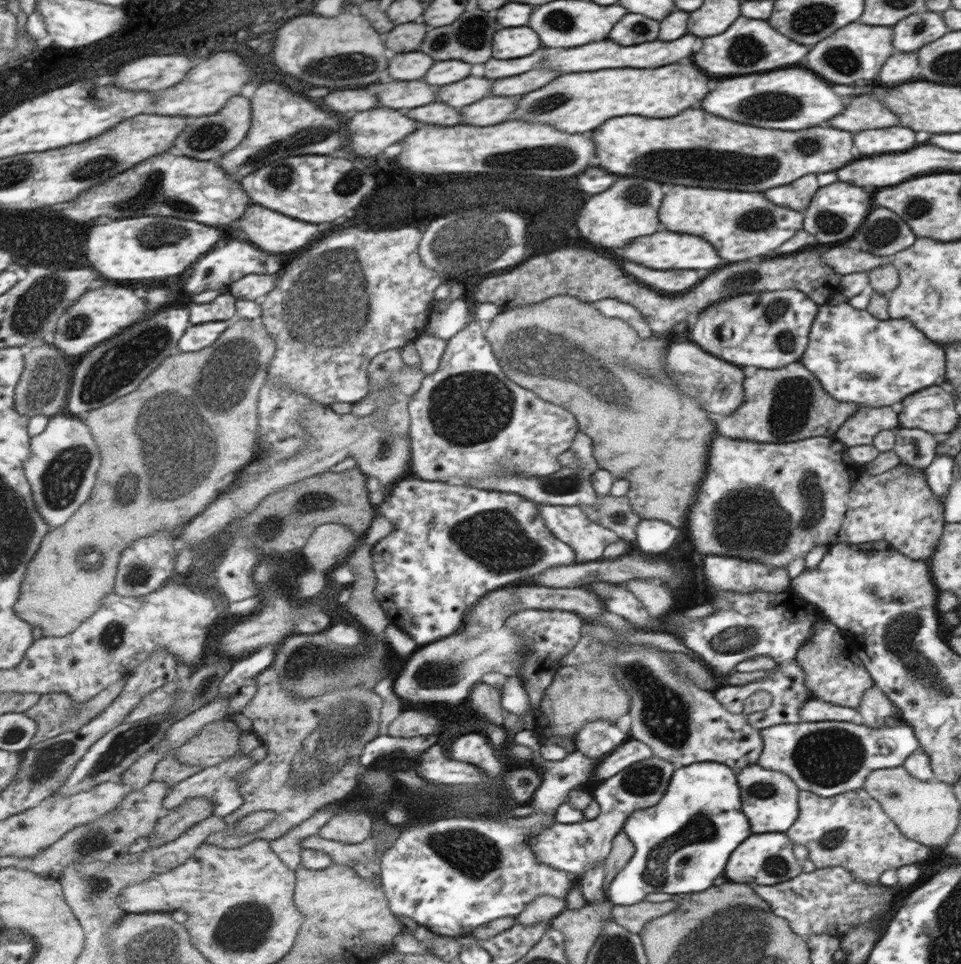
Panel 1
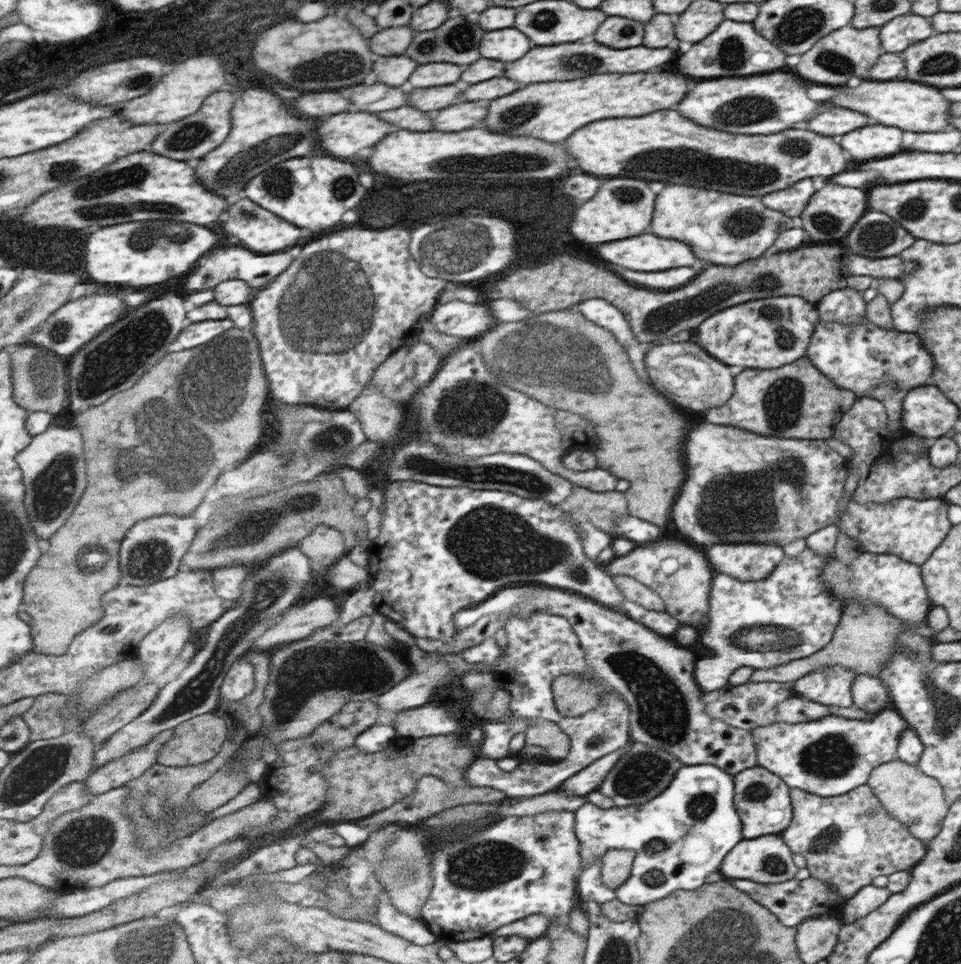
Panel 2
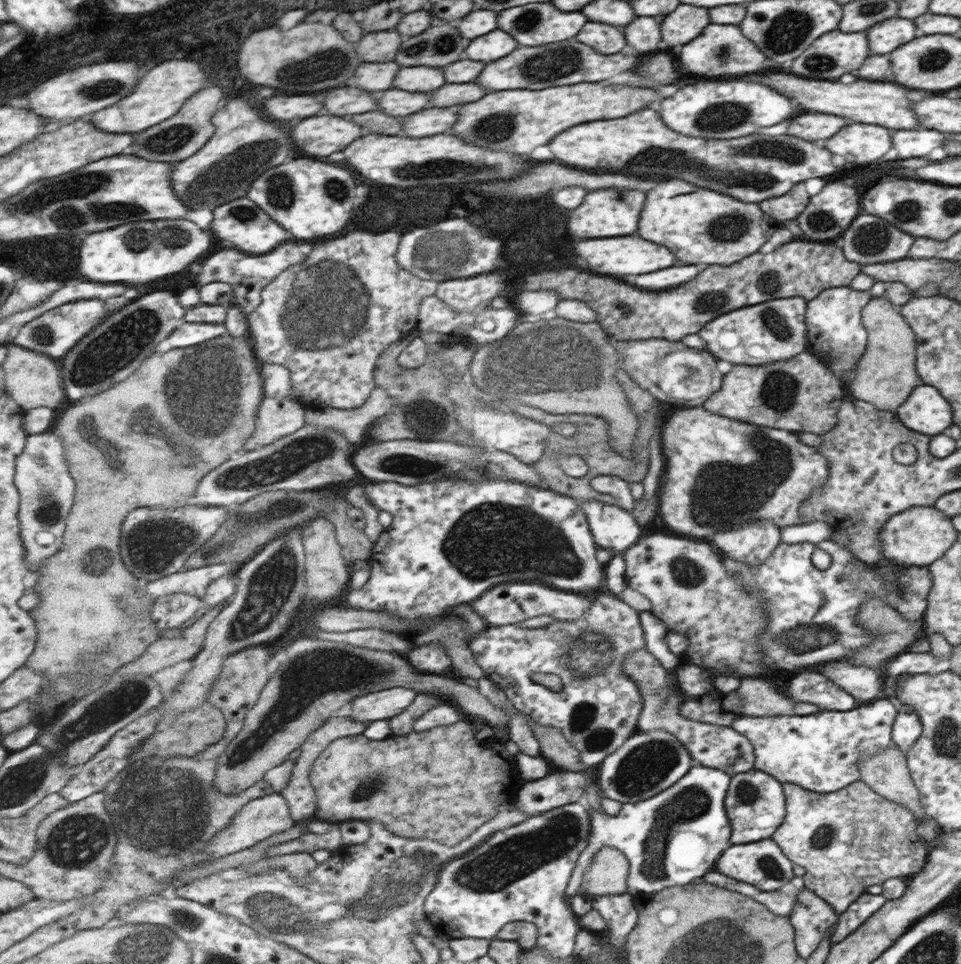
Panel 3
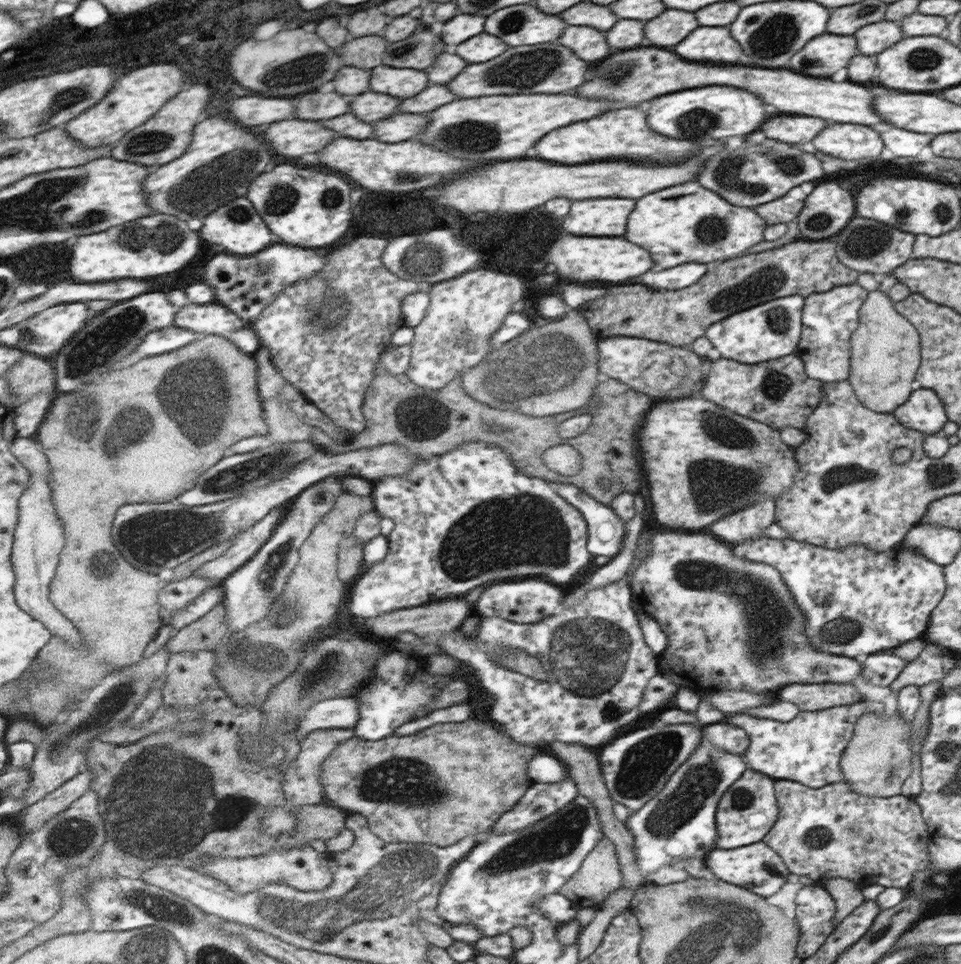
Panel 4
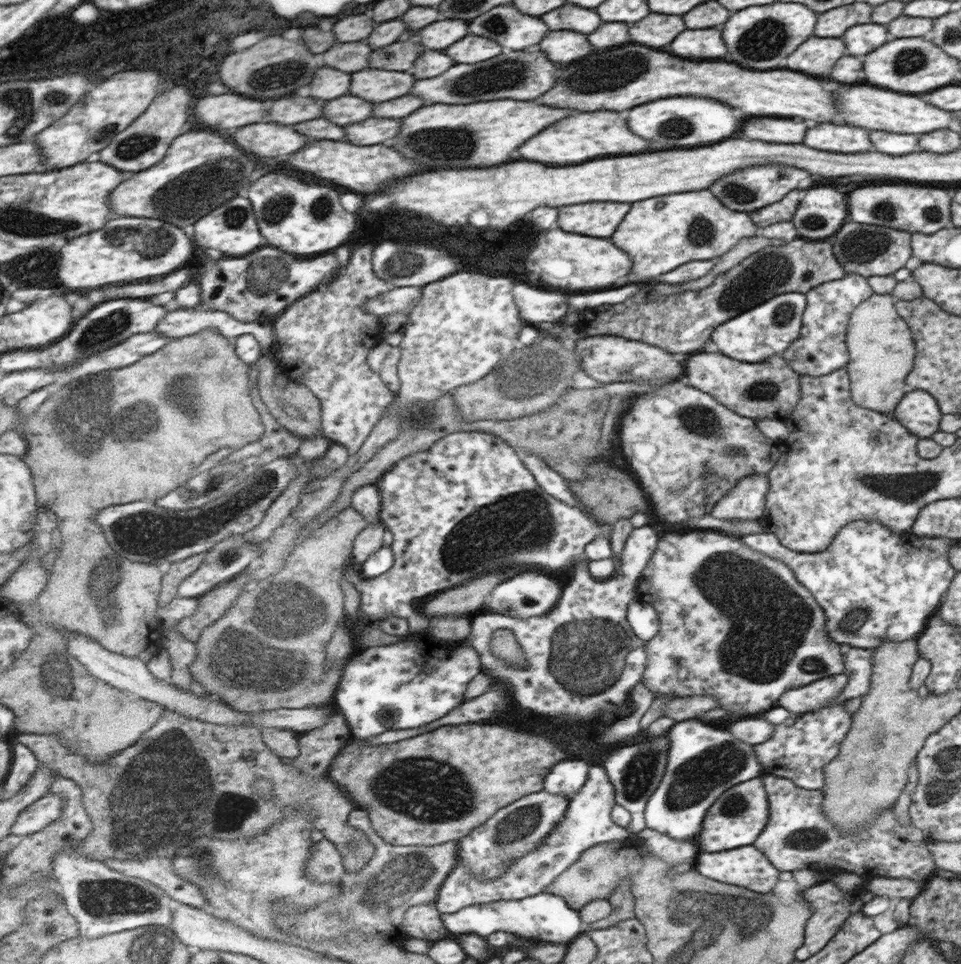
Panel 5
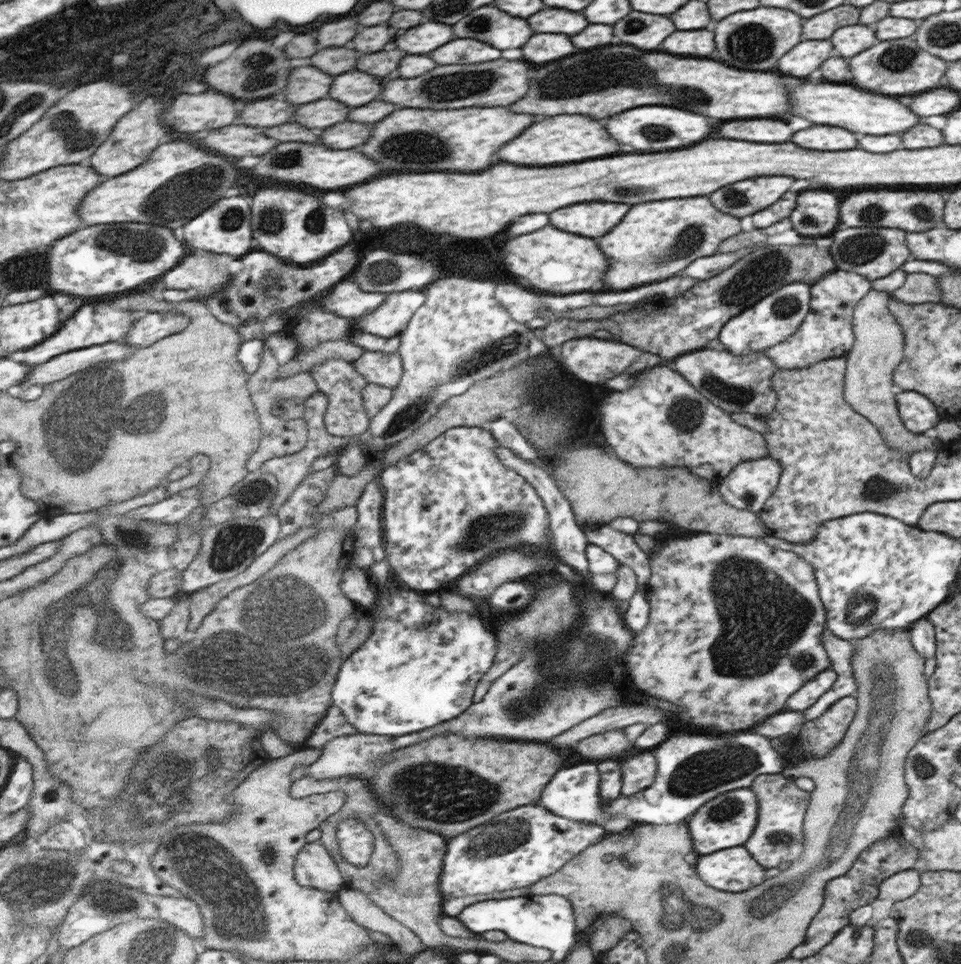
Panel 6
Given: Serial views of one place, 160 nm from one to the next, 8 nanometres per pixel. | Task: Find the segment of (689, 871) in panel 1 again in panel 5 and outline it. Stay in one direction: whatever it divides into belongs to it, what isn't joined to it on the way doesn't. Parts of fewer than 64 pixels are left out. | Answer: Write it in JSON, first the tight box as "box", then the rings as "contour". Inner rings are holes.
{"box":[644,718,764,843],"contour":[[[698,718],[676,722],[665,735],[670,746],[666,770],[653,794],[647,799],[644,821],[646,828],[666,834],[669,838],[695,843],[696,836],[700,833],[702,818],[711,803],[720,794],[723,794],[724,790],[739,784],[739,782],[759,777],[763,774],[764,766],[757,760],[751,745],[745,744],[745,741],[739,740],[727,729],[709,727],[709,725],[701,723],[701,719]]]}

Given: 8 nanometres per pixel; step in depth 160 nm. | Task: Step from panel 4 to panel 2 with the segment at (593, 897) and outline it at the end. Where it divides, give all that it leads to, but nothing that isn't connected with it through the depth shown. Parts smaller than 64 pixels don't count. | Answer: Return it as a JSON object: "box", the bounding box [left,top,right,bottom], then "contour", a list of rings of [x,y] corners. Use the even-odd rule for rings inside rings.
{"box":[601,848,634,890],"contour":[[[609,848],[603,851],[601,881],[609,890],[617,888],[630,873],[634,853],[623,848]]]}

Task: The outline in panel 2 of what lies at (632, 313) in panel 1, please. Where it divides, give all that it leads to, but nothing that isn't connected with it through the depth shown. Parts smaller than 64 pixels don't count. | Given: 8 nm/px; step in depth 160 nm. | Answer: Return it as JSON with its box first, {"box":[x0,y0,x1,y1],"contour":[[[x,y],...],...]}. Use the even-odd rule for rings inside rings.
{"box":[567,298,648,382],"contour":[[[590,298],[567,308],[569,312],[577,312],[589,322],[601,326],[611,332],[617,342],[624,348],[629,362],[635,369],[635,374],[642,382],[646,382],[647,376],[643,364],[643,355],[648,344],[637,342],[629,328],[624,314],[613,305],[603,299]]]}

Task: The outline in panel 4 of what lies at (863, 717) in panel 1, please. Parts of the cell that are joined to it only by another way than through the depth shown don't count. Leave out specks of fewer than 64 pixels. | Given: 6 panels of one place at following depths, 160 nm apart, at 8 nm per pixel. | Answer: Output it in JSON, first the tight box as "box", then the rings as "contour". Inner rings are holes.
{"box":[632,532,863,693],"contour":[[[663,532],[663,534],[653,534],[648,538],[648,550],[640,556],[642,560],[634,572],[632,572],[632,592],[635,602],[638,604],[640,611],[644,615],[649,615],[659,629],[665,633],[667,644],[658,656],[658,673],[665,677],[674,678],[673,684],[677,688],[685,688],[688,690],[699,690],[699,692],[714,691],[753,691],[753,693],[761,693],[773,690],[780,690],[791,684],[851,684],[857,676],[861,676],[863,669],[860,668],[859,659],[851,657],[835,656],[835,654],[827,654],[827,652],[819,652],[809,646],[807,636],[805,636],[805,618],[803,613],[797,608],[796,602],[792,597],[787,584],[784,583],[782,576],[778,570],[770,564],[763,564],[759,561],[752,561],[736,557],[733,552],[733,546],[721,541],[711,534],[675,534],[675,532]]]}

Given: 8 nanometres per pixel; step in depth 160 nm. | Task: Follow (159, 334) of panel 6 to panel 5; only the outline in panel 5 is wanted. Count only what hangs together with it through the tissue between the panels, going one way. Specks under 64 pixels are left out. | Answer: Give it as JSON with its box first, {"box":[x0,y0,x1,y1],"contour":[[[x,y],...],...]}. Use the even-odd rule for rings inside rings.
{"box":[156,307,276,354],"contour":[[[198,307],[182,308],[167,313],[157,325],[156,331],[169,338],[183,338],[209,329],[223,333],[226,337],[252,334],[260,342],[265,354],[276,341],[273,324],[267,325],[259,321],[243,322],[228,312]]]}

